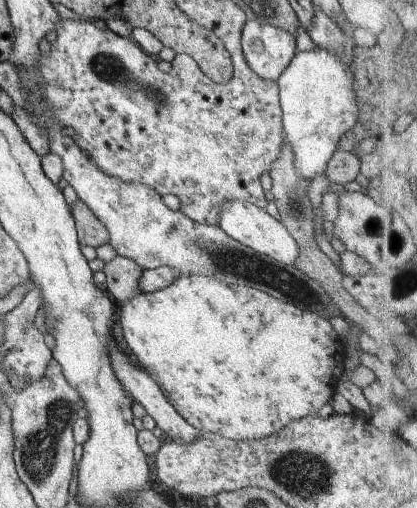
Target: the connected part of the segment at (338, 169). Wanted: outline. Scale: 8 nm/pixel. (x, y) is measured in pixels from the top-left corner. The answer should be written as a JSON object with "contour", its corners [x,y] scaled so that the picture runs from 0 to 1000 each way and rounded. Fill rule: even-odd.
{"contour":[[[806,297],[787,319],[782,346],[794,360],[825,368],[863,362],[866,321],[847,299]]]}

